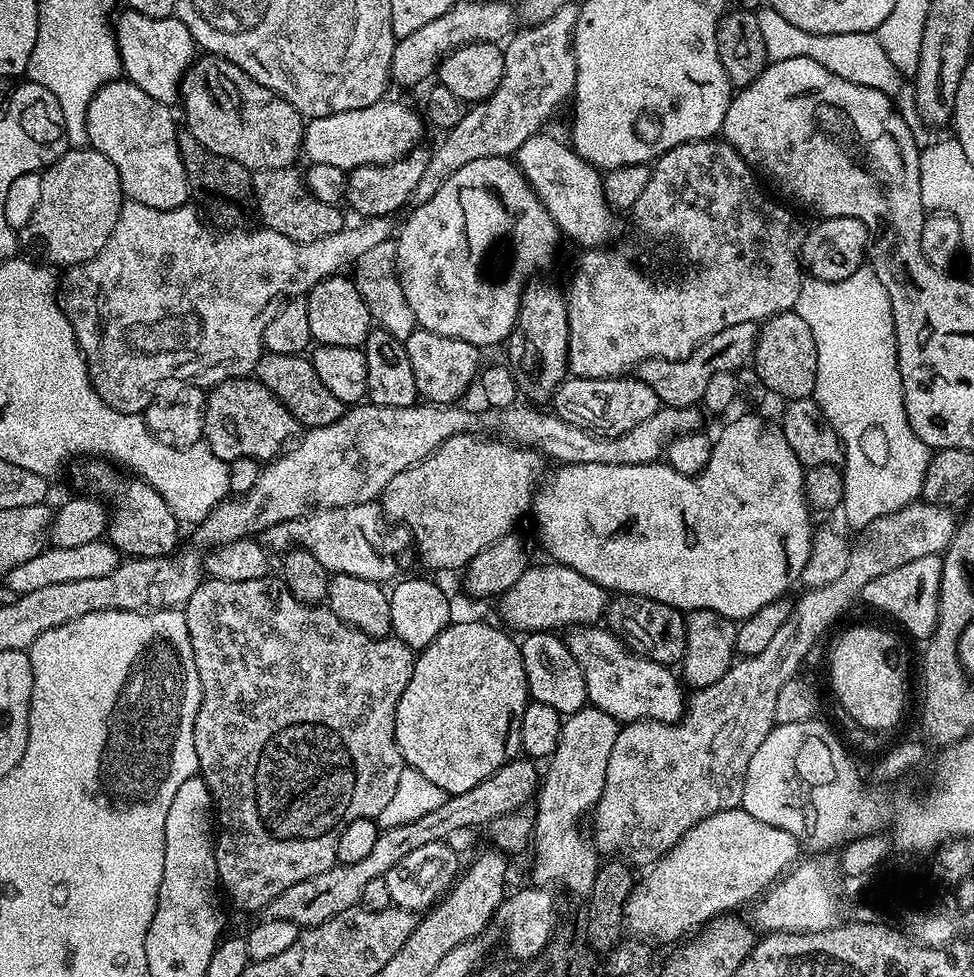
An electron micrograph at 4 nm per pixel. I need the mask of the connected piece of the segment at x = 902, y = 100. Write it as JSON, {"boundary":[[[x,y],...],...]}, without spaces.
{"boundary":[[[764,6],[756,12],[758,18],[758,30],[762,30],[762,42],[766,42],[766,54],[769,61],[785,60],[786,58],[814,58],[818,66],[826,66],[838,78],[846,82],[854,82],[858,86],[868,86],[886,94],[896,105],[901,118],[910,126],[917,144],[923,146],[929,143],[929,129],[921,120],[916,109],[916,94],[913,85],[901,74],[886,58],[886,50],[878,42],[876,35],[870,32],[859,32],[858,34],[810,34],[806,30],[798,30],[782,14],[778,14],[770,6]]]}

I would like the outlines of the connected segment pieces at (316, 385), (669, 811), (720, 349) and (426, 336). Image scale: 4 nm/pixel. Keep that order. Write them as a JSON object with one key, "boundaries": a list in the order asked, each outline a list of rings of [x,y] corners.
{"boundaries":[[[[268,352],[261,355],[256,363],[254,373],[255,379],[259,380],[266,390],[270,390],[294,414],[297,425],[305,429],[317,428],[318,426],[330,426],[330,422],[338,422],[342,414],[346,411],[346,406],[330,389],[318,378],[318,373],[314,371],[311,359],[307,355],[291,356],[290,354],[274,354]]],[[[917,502],[907,504],[902,510],[894,510],[894,514],[886,514],[874,518],[874,522],[870,522],[866,527],[859,529],[857,540],[854,540],[852,549],[850,550],[850,563],[846,565],[846,571],[837,578],[835,582],[830,582],[830,586],[822,586],[821,588],[809,588],[803,594],[804,597],[793,603],[792,612],[788,616],[786,622],[782,622],[782,628],[778,630],[774,638],[767,643],[766,650],[760,654],[753,656],[745,656],[737,659],[733,663],[729,672],[724,674],[718,682],[714,682],[714,686],[706,686],[705,688],[697,688],[687,697],[684,715],[679,721],[674,724],[666,722],[658,722],[657,720],[629,720],[623,725],[618,734],[618,742],[614,742],[614,750],[610,750],[610,766],[606,768],[606,786],[602,792],[600,803],[594,809],[594,817],[596,816],[596,836],[594,835],[594,843],[597,853],[605,854],[604,852],[617,852],[617,857],[623,858],[625,861],[631,862],[633,865],[651,866],[657,860],[663,858],[664,855],[673,848],[675,844],[686,834],[686,830],[690,830],[698,822],[702,822],[702,818],[710,818],[712,814],[718,814],[724,810],[731,808],[739,808],[742,802],[742,794],[744,793],[744,783],[746,782],[746,770],[750,770],[750,758],[754,758],[754,754],[758,751],[758,746],[762,746],[762,741],[766,739],[766,734],[770,734],[770,730],[776,727],[776,719],[774,718],[774,706],[778,703],[778,694],[782,691],[782,686],[786,686],[786,682],[797,679],[800,667],[804,664],[804,659],[812,652],[812,647],[819,642],[824,636],[824,631],[851,606],[852,603],[857,603],[860,600],[862,590],[866,590],[867,584],[874,582],[874,578],[882,578],[882,574],[890,574],[890,570],[898,570],[898,566],[906,566],[906,562],[914,562],[918,558],[926,558],[927,556],[940,556],[943,553],[943,548],[946,549],[951,545],[956,526],[958,523],[957,517],[952,517],[947,507],[943,504],[930,504],[927,502]]],[[[738,322],[738,326],[726,326],[710,338],[706,338],[681,360],[650,358],[635,369],[635,379],[641,380],[658,394],[661,405],[670,408],[691,408],[699,405],[706,394],[706,386],[714,374],[737,373],[753,359],[755,354],[757,322]]],[[[417,327],[414,334],[404,341],[406,354],[410,354],[410,366],[414,366],[414,382],[416,391],[424,396],[429,405],[452,406],[468,392],[468,387],[478,380],[478,369],[481,367],[481,349],[470,342],[462,342],[458,338],[446,338],[442,334],[434,334],[430,330]]]]}

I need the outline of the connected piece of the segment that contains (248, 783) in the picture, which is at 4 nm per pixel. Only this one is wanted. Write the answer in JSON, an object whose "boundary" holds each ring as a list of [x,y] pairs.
{"boundary":[[[269,574],[262,578],[250,578],[250,582],[226,582],[225,580],[211,578],[201,579],[198,590],[194,590],[194,594],[190,594],[188,603],[183,605],[182,611],[186,618],[186,630],[190,630],[190,646],[194,650],[194,666],[198,666],[198,678],[200,679],[200,705],[198,706],[198,714],[194,718],[194,750],[198,754],[199,775],[203,776],[206,786],[210,790],[214,805],[214,816],[218,821],[218,831],[215,833],[214,839],[216,841],[216,865],[218,866],[218,878],[220,879],[219,887],[226,893],[227,899],[229,896],[238,907],[245,908],[248,912],[254,911],[255,908],[256,911],[263,910],[270,901],[278,898],[278,894],[282,894],[282,890],[290,890],[290,886],[294,886],[294,882],[314,878],[314,874],[322,874],[326,870],[335,868],[338,863],[336,859],[338,840],[342,838],[342,830],[346,830],[346,826],[350,826],[350,822],[354,822],[358,818],[366,818],[367,820],[378,818],[384,807],[389,804],[394,789],[398,787],[398,778],[402,778],[402,770],[406,766],[396,745],[396,711],[398,710],[398,702],[402,698],[402,690],[406,690],[406,686],[410,686],[410,674],[414,674],[417,653],[410,646],[406,646],[406,642],[402,642],[396,636],[391,634],[387,636],[367,636],[362,630],[355,628],[353,624],[342,622],[342,618],[338,618],[338,614],[334,614],[327,606],[302,603],[290,592],[283,579],[276,574]]]}

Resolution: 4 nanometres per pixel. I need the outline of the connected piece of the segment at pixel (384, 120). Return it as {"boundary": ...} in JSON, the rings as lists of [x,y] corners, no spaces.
{"boundary":[[[385,98],[362,110],[346,110],[342,114],[309,119],[304,126],[303,155],[309,156],[307,159],[313,164],[338,166],[345,170],[371,164],[389,164],[423,141],[420,139],[424,136],[426,120],[417,109],[416,112],[396,100]]]}

